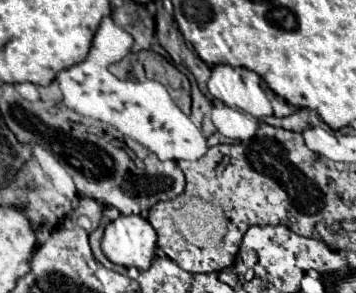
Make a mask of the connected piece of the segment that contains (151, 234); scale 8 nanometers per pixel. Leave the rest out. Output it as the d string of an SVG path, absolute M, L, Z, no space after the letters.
M119 216L105 226L101 238L103 254L119 266L135 266L147 270L157 246L157 234L153 226L141 216Z

